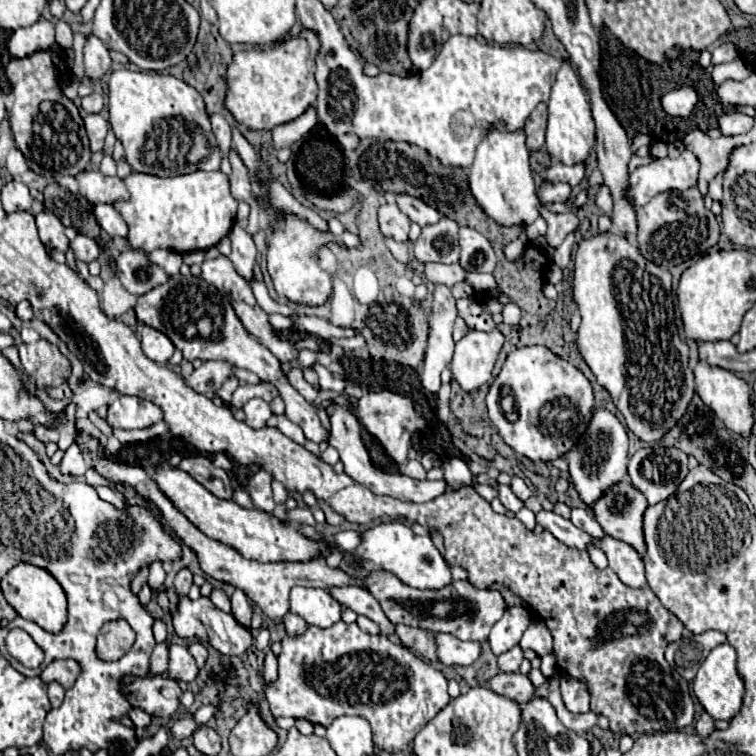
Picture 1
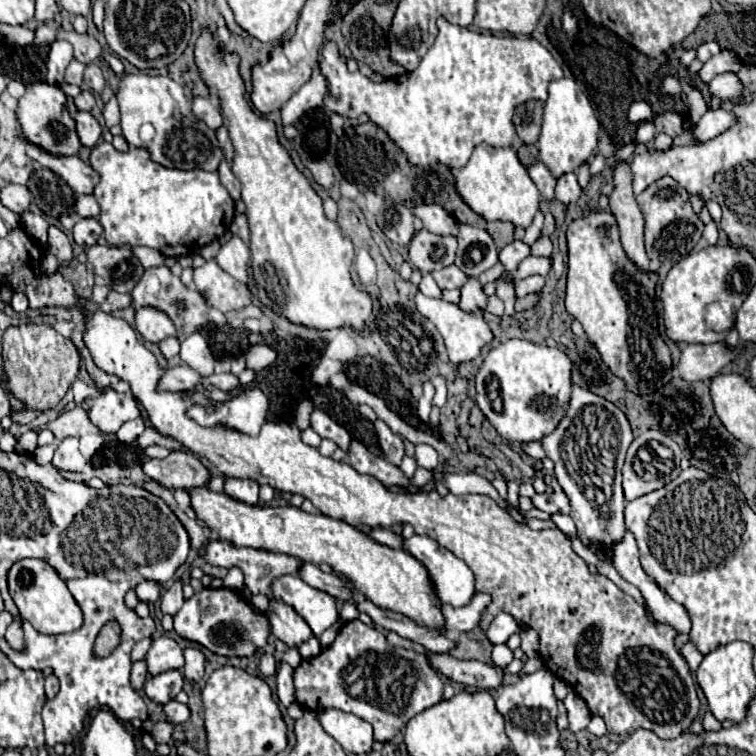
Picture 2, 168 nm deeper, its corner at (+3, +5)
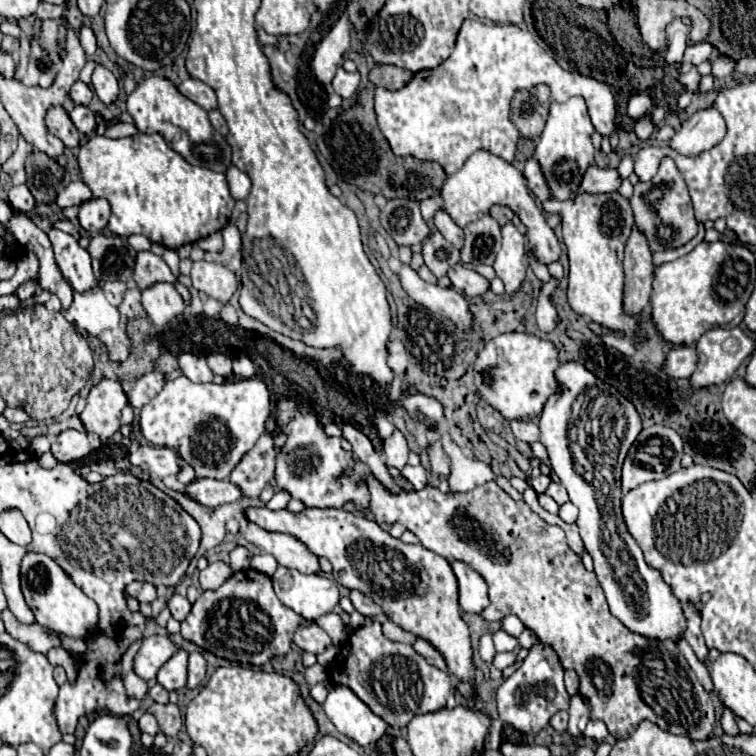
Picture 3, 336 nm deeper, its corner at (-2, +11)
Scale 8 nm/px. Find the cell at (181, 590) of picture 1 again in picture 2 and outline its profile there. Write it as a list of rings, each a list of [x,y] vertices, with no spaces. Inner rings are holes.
[[[175,580],[173,586],[161,598],[161,610],[163,610],[163,614],[171,614],[173,616],[181,608],[183,600],[185,600],[183,598],[183,584],[181,584],[181,580]]]

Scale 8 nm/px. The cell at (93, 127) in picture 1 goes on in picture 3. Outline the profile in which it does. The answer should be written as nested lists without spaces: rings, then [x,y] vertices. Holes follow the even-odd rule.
[[[74,106],[74,110],[68,116],[70,116],[70,120],[74,122],[74,126],[82,134],[86,134],[86,136],[94,134],[94,130],[96,130],[96,116],[94,116],[94,112],[90,108],[86,108],[86,106]]]

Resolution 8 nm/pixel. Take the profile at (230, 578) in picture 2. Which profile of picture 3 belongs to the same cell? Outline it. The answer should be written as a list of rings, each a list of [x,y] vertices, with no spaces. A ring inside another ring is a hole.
[[[234,546],[230,552],[230,568],[234,572],[238,570],[248,570],[250,568],[250,554],[244,546]]]

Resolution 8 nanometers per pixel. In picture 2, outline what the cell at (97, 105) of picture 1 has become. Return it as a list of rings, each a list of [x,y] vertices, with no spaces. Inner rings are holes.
[[[83,90],[75,98],[75,106],[77,106],[77,110],[91,110],[95,106],[95,94],[91,90]]]

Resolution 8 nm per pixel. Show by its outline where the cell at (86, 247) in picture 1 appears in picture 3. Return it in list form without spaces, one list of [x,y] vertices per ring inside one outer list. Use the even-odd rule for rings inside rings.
[[[90,198],[84,204],[80,204],[80,214],[78,220],[84,230],[90,234],[98,234],[110,218],[110,204],[104,198]]]

